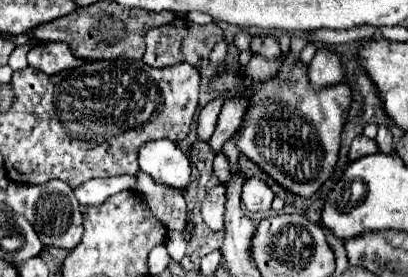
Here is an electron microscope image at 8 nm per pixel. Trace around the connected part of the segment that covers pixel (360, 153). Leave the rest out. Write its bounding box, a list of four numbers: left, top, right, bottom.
[349,135,379,161]

